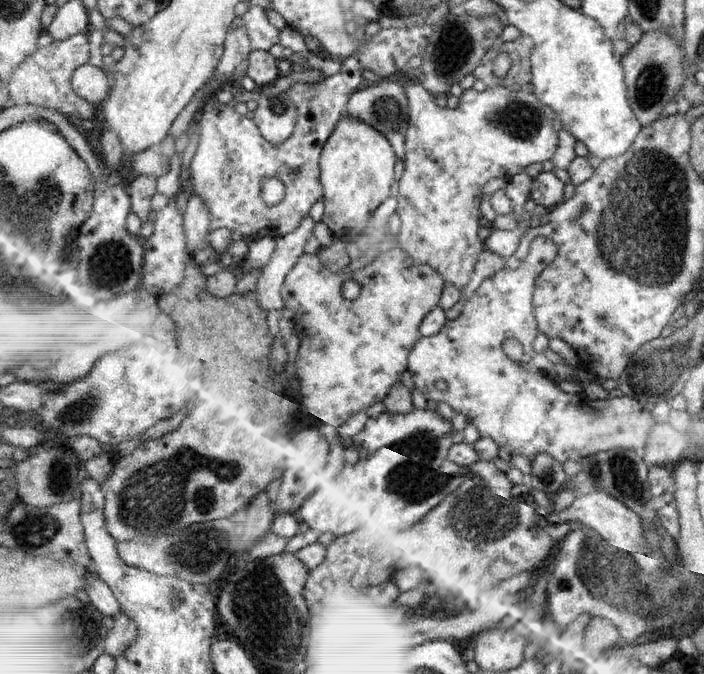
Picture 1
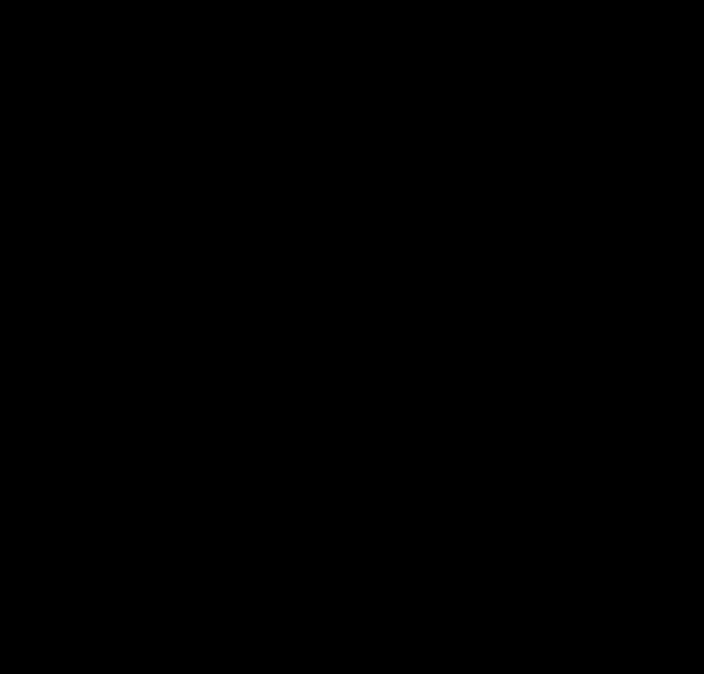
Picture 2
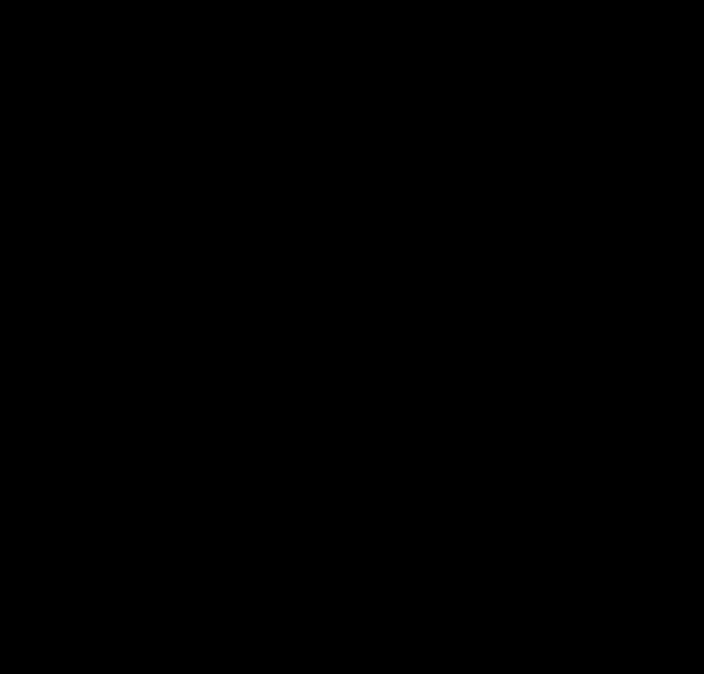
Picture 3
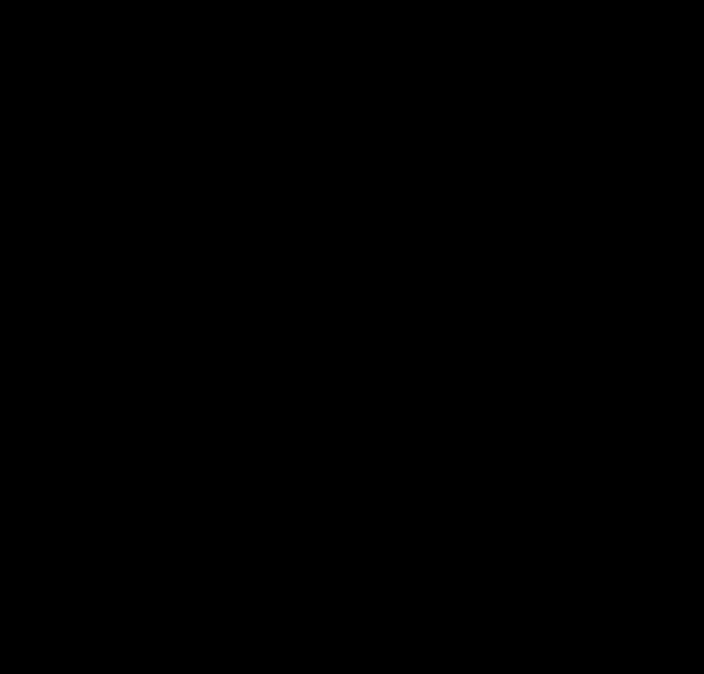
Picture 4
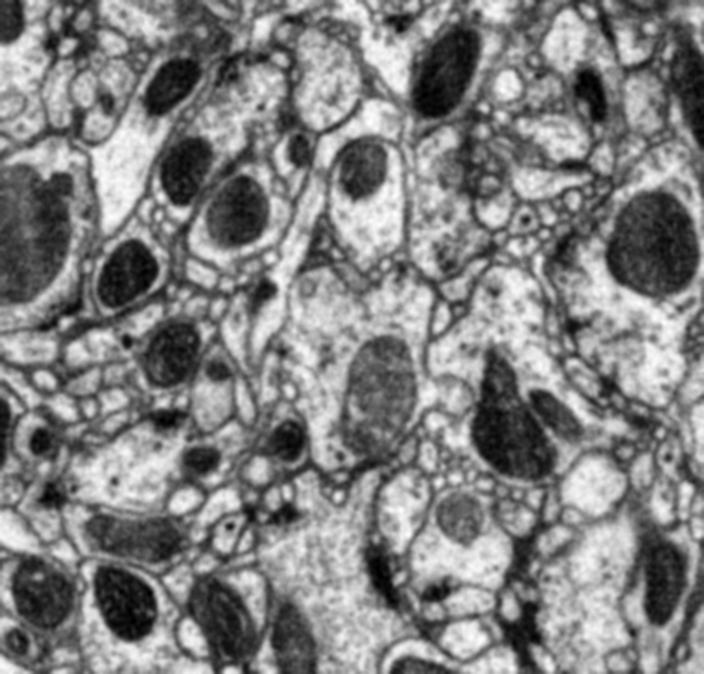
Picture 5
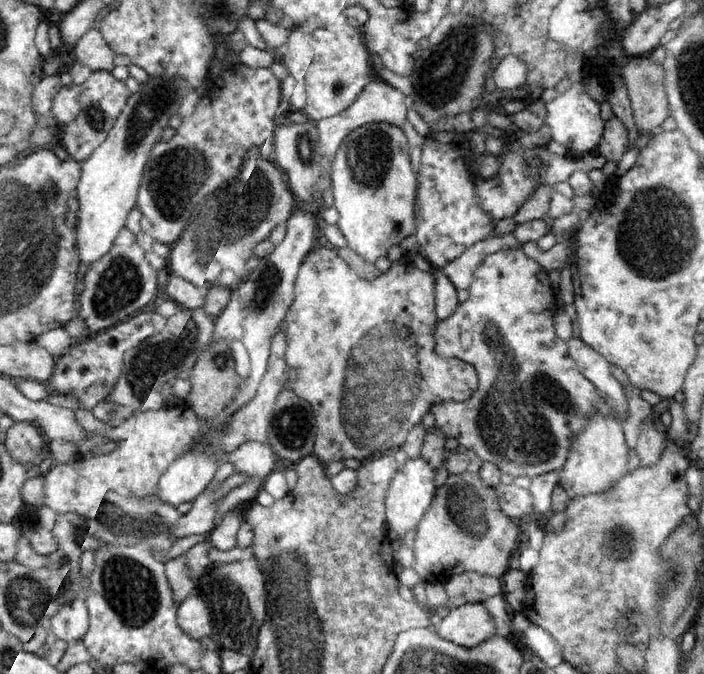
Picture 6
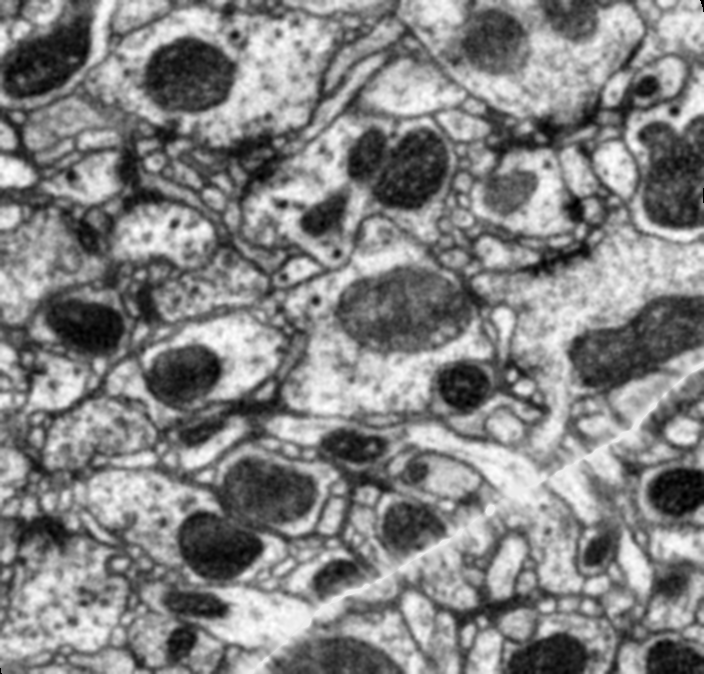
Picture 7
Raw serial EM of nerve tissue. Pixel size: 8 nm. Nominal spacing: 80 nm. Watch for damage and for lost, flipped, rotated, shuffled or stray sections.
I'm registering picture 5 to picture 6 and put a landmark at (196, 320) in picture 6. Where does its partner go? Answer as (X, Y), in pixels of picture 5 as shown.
(188, 334)

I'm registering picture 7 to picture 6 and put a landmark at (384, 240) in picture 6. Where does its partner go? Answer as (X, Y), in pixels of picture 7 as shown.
(259, 339)

